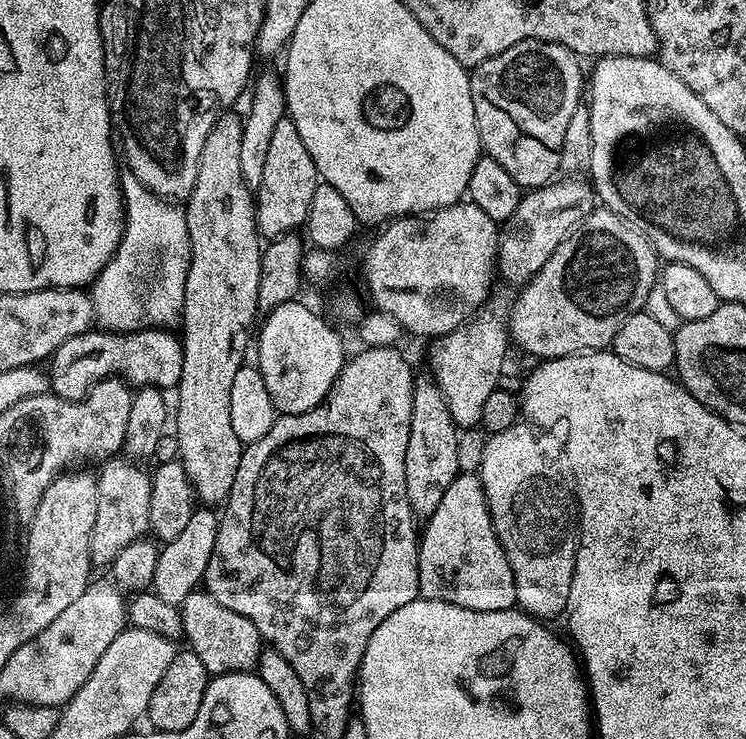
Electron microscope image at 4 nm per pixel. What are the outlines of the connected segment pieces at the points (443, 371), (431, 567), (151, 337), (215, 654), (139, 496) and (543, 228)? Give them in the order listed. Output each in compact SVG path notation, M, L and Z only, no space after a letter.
M481 310L467 324L448 332L435 341L432 348L431 375L450 406L457 429L477 427L482 418L486 398L501 387L500 375L504 372L504 359L510 349L510 337L505 313Z
M464 470L454 478L454 482L450 482L446 494L442 494L442 502L438 502L438 510L434 510L432 517L423 525L418 543L418 586L423 599L450 602L466 610L506 610L517 607L514 570L510 570L506 550L502 550L502 542L498 542L479 475L472 473L471 476L468 470Z
M141 328L123 334L103 330L78 334L62 342L50 357L51 391L63 400L82 400L99 380L117 374L136 390L149 386L161 390L175 389L182 378L182 340L174 333L160 328Z
M203 590L191 592L178 607L184 627L183 639L188 640L187 647L194 654L198 654L202 666L206 666L206 670L212 676L221 676L227 672L250 672L259 665L262 637L258 626L254 626L254 622L250 622L250 618L242 618L242 614L234 614L234 610L226 610L226 606L222 606L222 602L214 602L211 594Z
M109 458L99 465L96 476L98 510L94 514L94 526L90 530L90 558L93 565L110 566L130 546L149 531L150 486L152 477L143 472L139 463L128 458Z
M556 178L543 188L525 191L518 202L518 210L503 221L498 232L496 258L499 279L517 286L527 284L538 270L542 270L542 266L546 266L550 254L554 254L563 240L593 211L594 189L584 178Z

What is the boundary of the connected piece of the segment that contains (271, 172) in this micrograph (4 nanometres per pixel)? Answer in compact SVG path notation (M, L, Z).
M285 118L274 126L271 135L270 150L266 155L266 166L263 167L260 188L254 192L256 210L256 230L265 241L271 242L287 237L295 228L303 229L310 214L310 198L314 198L314 190L318 183L314 158L310 158L310 150L302 143L298 135L298 126Z

